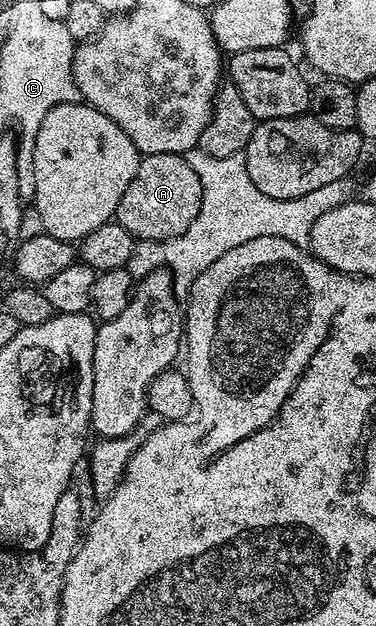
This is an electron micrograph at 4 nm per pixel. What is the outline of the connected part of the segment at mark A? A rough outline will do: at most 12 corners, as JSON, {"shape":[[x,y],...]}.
{"shape":[[185,155],[142,158],[115,222],[162,243],[191,229],[201,186]]}

